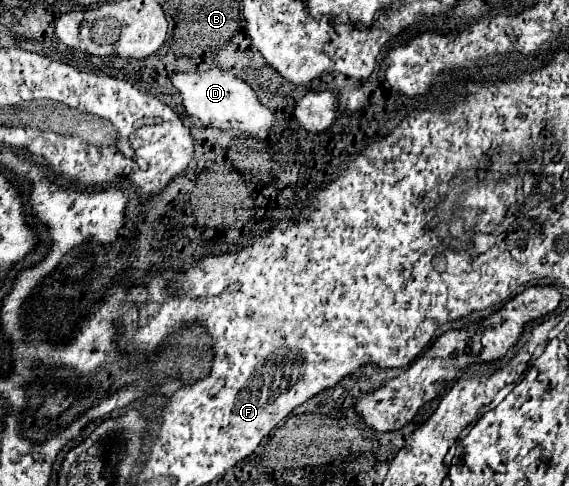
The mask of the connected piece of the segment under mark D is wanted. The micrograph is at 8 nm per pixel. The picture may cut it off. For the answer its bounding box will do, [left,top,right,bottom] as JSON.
[172,70,282,136]

